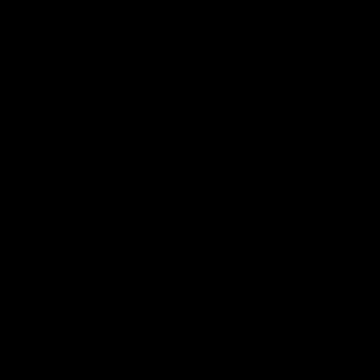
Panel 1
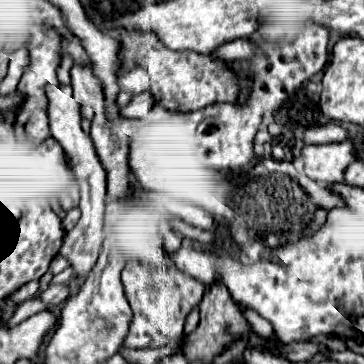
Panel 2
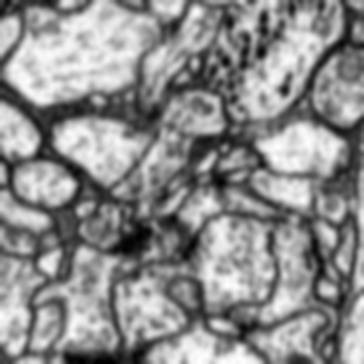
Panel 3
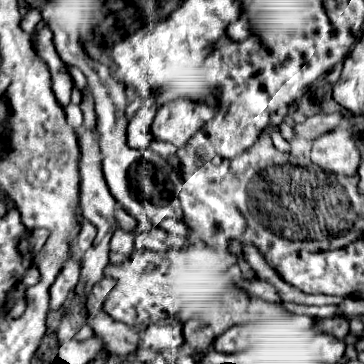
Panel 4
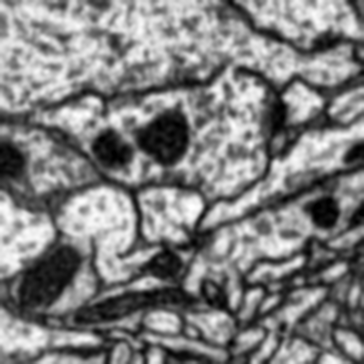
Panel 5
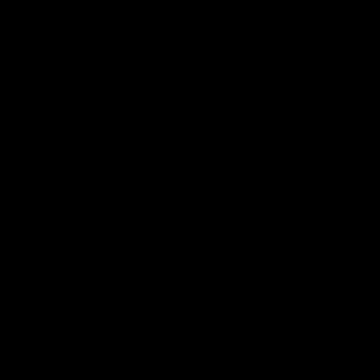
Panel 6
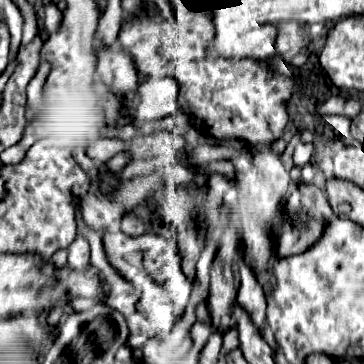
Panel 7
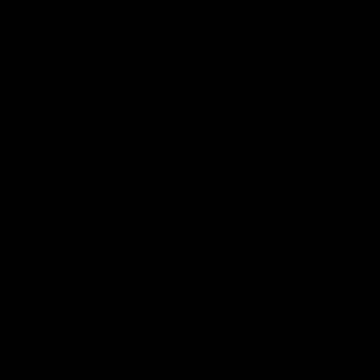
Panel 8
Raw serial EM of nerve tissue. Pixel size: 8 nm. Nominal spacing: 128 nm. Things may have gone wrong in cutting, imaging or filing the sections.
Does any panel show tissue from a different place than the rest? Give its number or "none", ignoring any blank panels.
5

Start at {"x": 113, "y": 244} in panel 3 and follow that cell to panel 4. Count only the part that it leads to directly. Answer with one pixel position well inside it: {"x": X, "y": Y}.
{"x": 122, "y": 244}

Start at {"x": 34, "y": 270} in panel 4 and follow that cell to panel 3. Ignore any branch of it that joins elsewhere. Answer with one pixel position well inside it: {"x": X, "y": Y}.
{"x": 48, "y": 264}

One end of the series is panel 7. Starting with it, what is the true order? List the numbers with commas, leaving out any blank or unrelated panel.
7, 2, 4, 3

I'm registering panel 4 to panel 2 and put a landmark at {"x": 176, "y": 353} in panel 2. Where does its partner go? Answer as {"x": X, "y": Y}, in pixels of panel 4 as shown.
{"x": 181, "y": 321}

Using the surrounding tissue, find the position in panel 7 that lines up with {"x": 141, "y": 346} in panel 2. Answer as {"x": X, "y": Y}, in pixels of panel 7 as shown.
{"x": 137, "y": 344}

